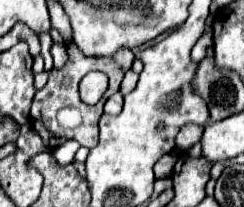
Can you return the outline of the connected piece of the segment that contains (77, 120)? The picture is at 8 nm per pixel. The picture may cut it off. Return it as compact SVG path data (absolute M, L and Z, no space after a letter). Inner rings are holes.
M73 43L67 45L67 63L65 67L61 69L51 69L49 71L49 81L47 85L35 95L33 99L33 105L31 105L31 117L33 117L33 127L35 131L41 135L41 139L45 141L47 147L55 149L59 147L61 143L69 141L69 139L75 139L77 143L81 143L83 147L93 147L97 143L97 135L99 135L99 117L101 113L104 113L103 107L105 101L109 95L117 93L119 91L119 83L123 79L123 75L131 69L131 63L135 59L133 51L131 49L119 49L115 53L115 57L85 57ZM89 71L101 71L106 73L109 77L109 87L105 92L101 101L93 107L85 105L81 99L79 99L79 81L85 73Z

